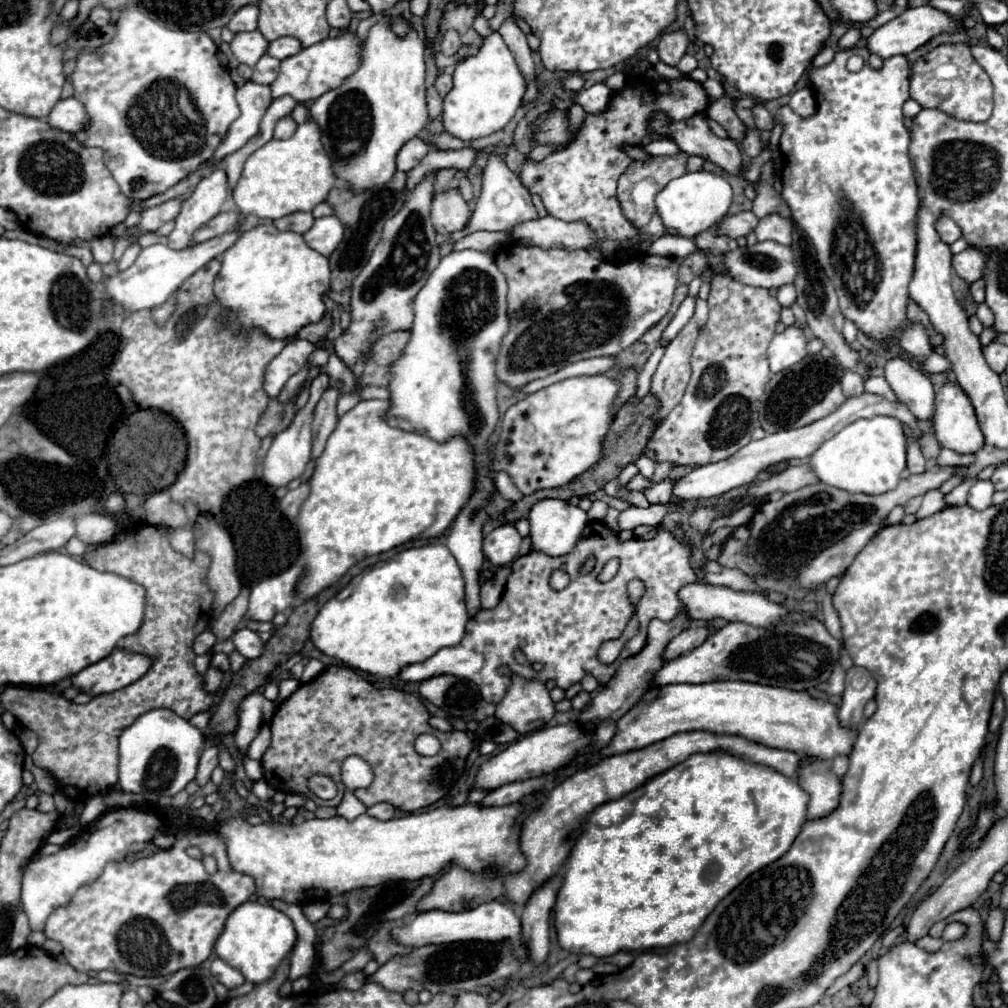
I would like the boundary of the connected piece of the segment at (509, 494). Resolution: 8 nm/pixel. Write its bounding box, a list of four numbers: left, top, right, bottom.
[496,472,522,502]

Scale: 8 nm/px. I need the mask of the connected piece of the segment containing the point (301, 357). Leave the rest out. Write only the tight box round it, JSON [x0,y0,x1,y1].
[264,340,316,398]

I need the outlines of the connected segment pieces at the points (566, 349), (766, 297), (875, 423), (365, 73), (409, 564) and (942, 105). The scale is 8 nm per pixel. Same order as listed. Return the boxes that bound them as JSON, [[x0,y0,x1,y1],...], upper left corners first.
[[496,244,678,388],[648,274,782,466],[808,416,908,494],[310,16,428,194],[310,544,468,678],[910,44,992,122]]

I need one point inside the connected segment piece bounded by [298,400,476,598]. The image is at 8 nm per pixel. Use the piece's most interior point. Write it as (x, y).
(375, 487)

